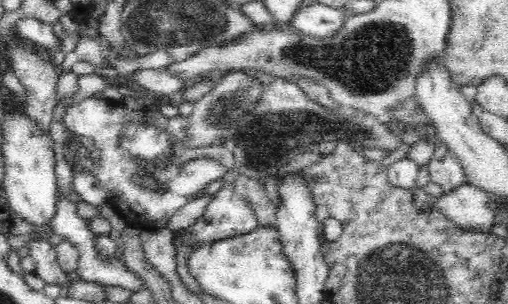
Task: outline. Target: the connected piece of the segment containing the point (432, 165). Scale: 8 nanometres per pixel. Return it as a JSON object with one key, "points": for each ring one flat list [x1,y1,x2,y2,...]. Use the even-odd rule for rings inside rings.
{"points":[[442,144,434,149,432,158,427,162,429,180,440,185,444,192,452,190,464,182,463,170,456,157]]}

